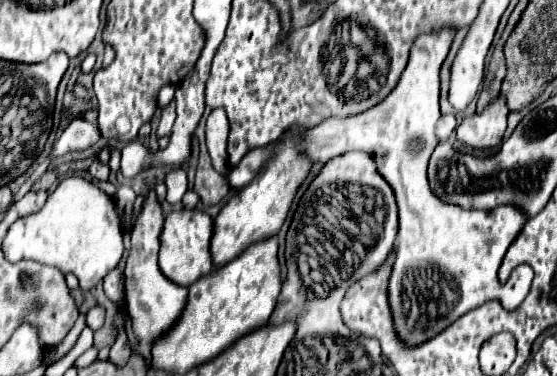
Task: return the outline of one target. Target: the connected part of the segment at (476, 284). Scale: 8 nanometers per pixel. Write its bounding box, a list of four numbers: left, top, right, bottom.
[303,28,527,348]

